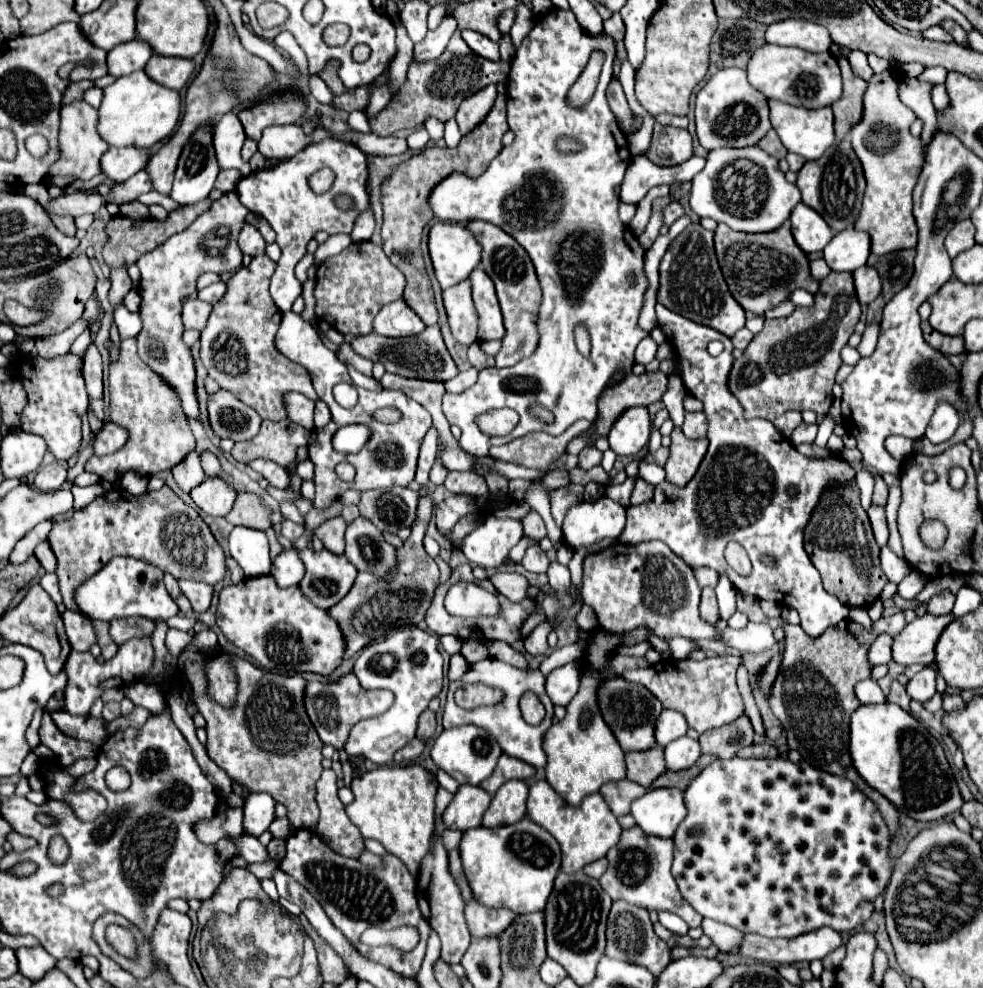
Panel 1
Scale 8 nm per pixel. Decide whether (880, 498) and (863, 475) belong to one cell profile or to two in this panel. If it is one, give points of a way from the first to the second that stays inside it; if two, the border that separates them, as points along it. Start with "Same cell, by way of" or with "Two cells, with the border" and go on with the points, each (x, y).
Two cells, with the border (872, 504), (873, 489), (875, 486), (873, 475)

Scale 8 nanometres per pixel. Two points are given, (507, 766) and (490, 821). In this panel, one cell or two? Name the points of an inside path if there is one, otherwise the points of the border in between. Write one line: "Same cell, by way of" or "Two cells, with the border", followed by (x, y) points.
Two cells, with the border (493, 797), (495, 796), (495, 793), (502, 787), (502, 784), (505, 784), (506, 782), (508, 782), (508, 780), (518, 779), (525, 780), (529, 783)

